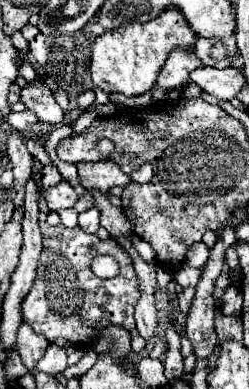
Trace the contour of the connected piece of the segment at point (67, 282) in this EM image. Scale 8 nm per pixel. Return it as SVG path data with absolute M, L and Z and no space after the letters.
M39 225L43 235L43 251L37 279L21 305L23 319L33 327L33 331L43 335L47 341L65 337L77 347L87 347L97 337L95 323L101 317L107 317L113 325L123 325L129 331L135 329L133 311L139 299L139 289L131 263L121 263L121 271L115 279L99 279L91 271L91 261L95 255L111 255L117 261L131 261L127 259L127 253L113 239L101 241L97 235L89 235L79 227L67 229L63 225Z

